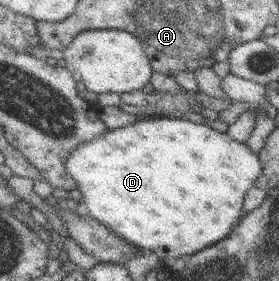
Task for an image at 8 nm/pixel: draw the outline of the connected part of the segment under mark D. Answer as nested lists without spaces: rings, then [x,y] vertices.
[[[173,116],[135,120],[134,123],[123,127],[108,129],[95,138],[74,147],[66,156],[63,166],[65,172],[75,181],[75,189],[81,193],[80,200],[84,205],[83,212],[88,217],[94,218],[103,227],[110,229],[118,238],[125,240],[132,246],[139,247],[142,251],[154,253],[161,261],[165,262],[173,261],[176,258],[187,258],[215,244],[220,239],[224,239],[232,231],[232,227],[239,222],[236,219],[240,214],[242,215],[240,205],[242,205],[244,194],[253,186],[254,179],[261,170],[257,154],[250,151],[245,143],[238,142],[230,138],[226,132],[218,132],[204,123],[198,124]]]

